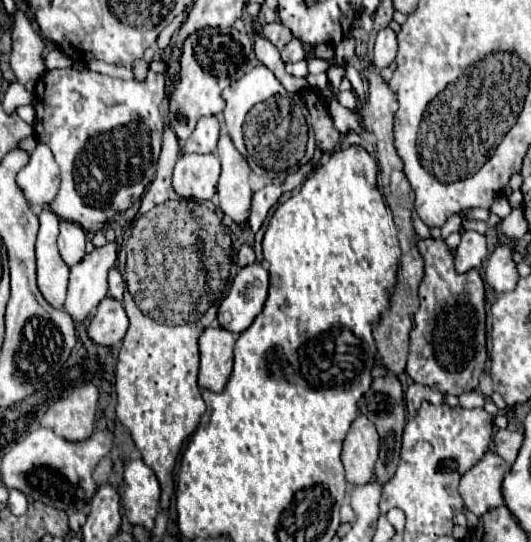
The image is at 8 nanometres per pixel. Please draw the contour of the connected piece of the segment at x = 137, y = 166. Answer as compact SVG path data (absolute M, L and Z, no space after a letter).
M72 68L48 70L34 90L34 108L36 124L34 134L38 140L46 142L52 150L60 172L62 184L58 196L52 200L52 212L64 220L78 222L84 230L100 230L106 224L106 210L112 208L112 214L118 214L134 202L134 196L140 196L144 188L152 182L156 172L156 162L162 148L164 122L160 116L160 102L166 96L166 76L148 70L146 78L140 82L110 78L100 72L76 72Z

